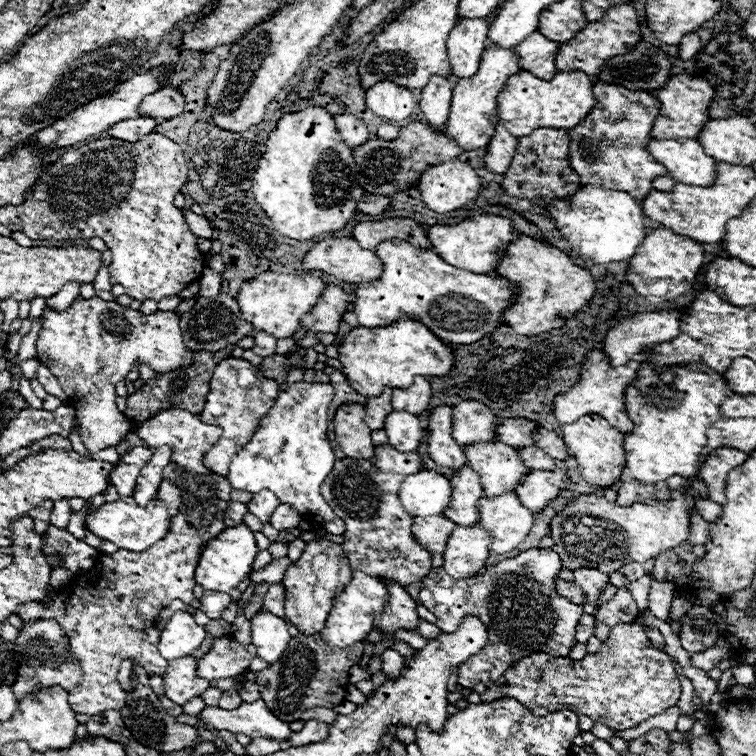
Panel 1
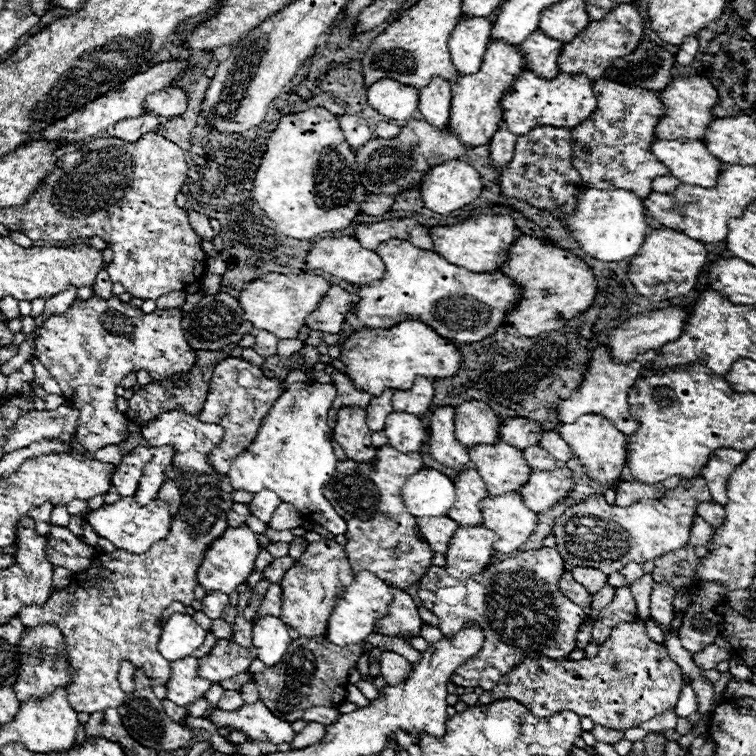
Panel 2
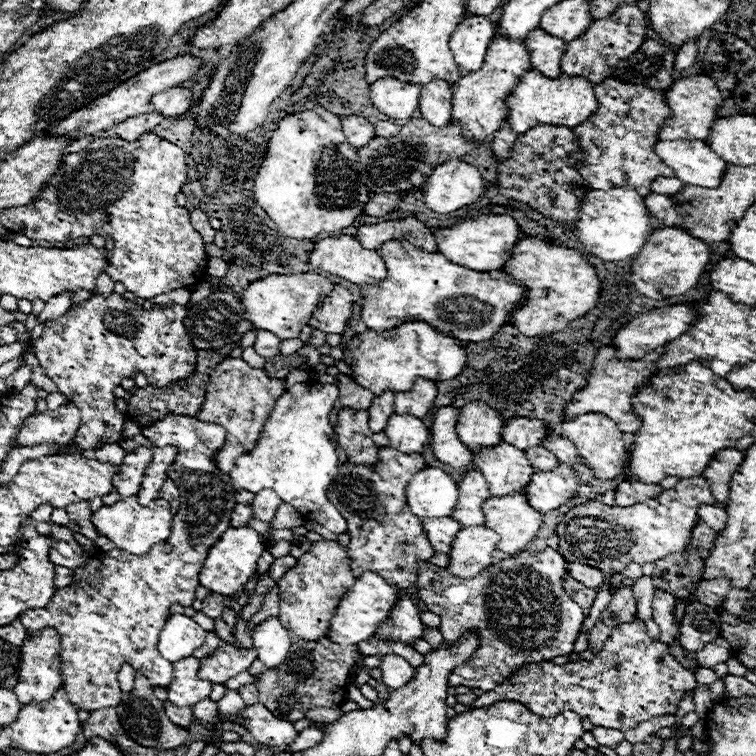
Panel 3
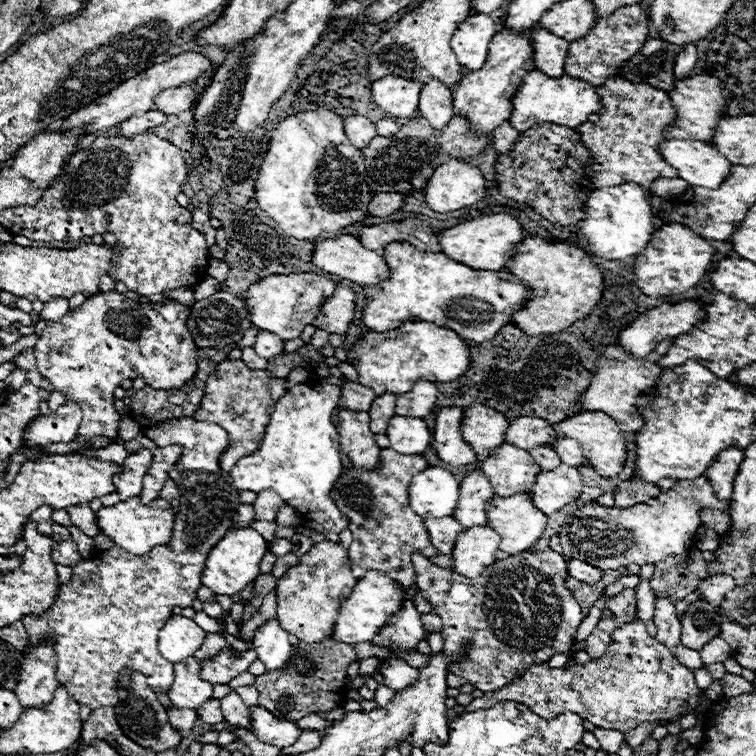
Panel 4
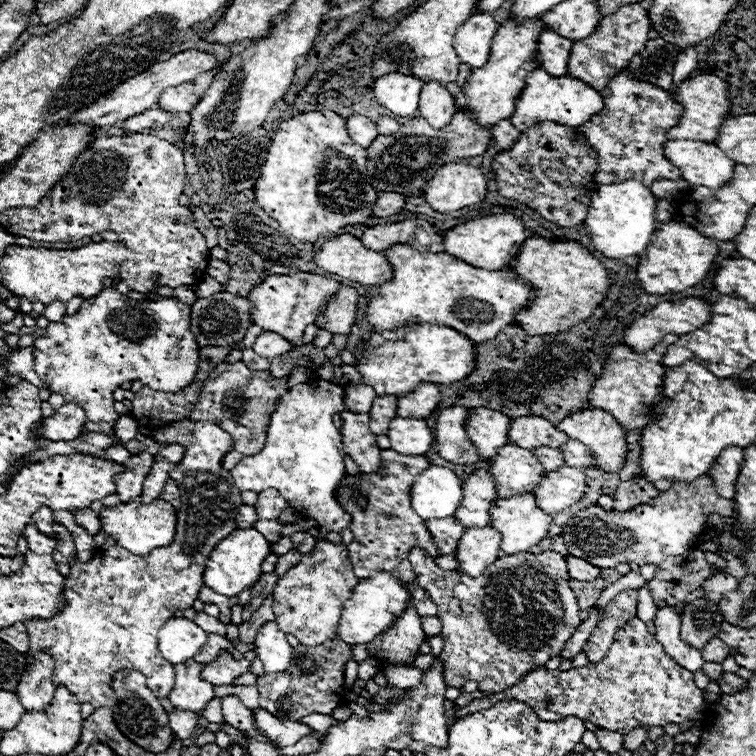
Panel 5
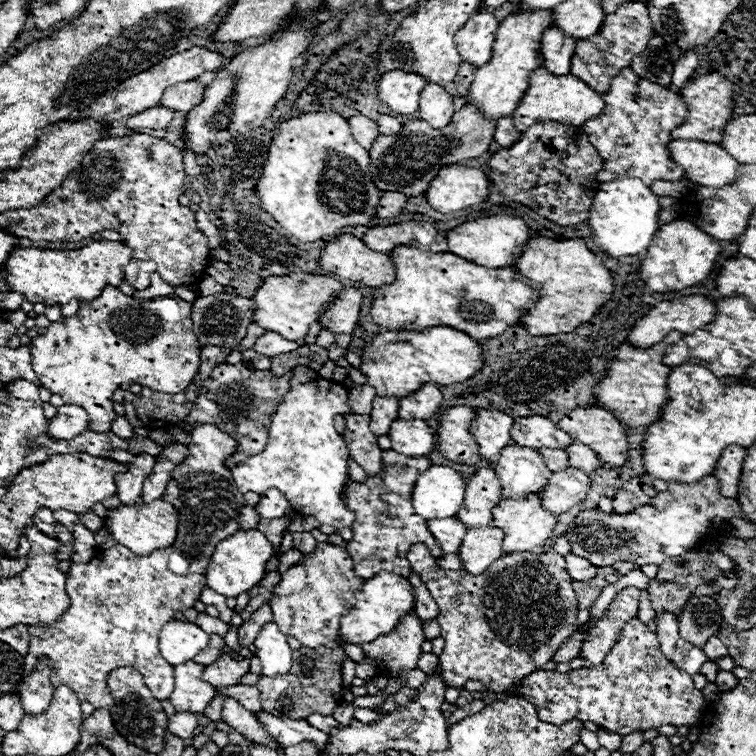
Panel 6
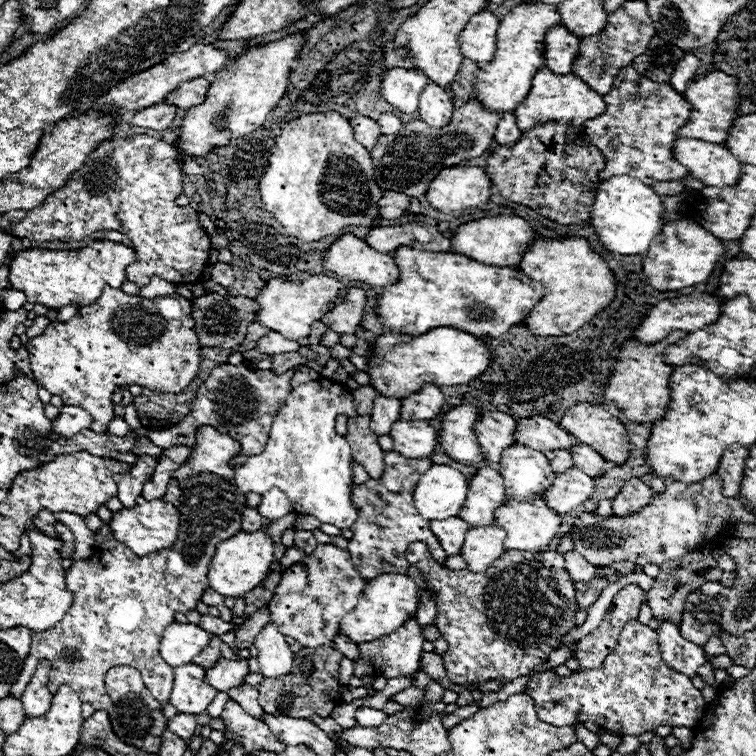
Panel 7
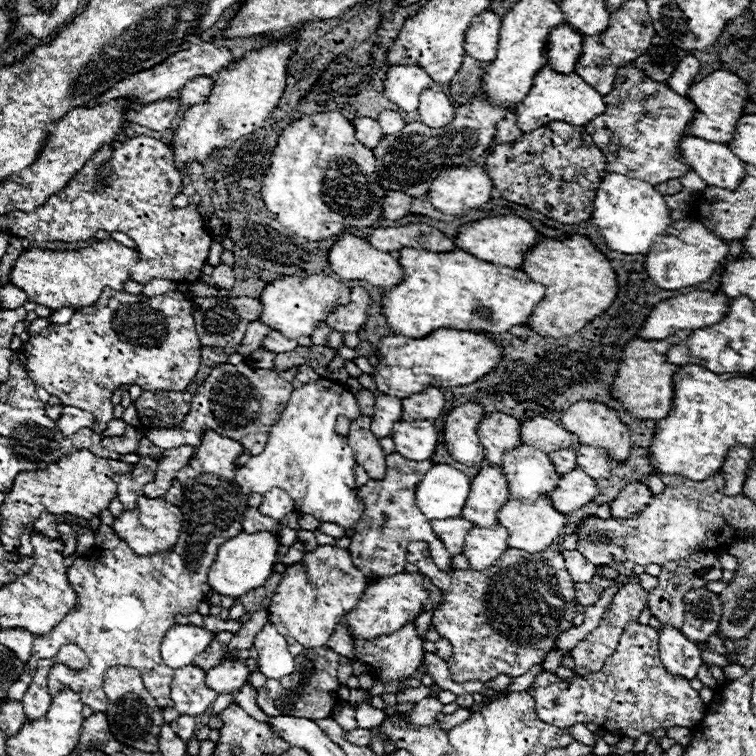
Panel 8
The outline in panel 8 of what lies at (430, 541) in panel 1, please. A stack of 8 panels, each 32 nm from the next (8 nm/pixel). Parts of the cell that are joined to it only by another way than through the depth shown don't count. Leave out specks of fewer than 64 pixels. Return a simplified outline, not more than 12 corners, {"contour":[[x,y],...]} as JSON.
{"contour":[[462,517],[432,520],[432,528],[452,556],[462,554],[474,528]]}

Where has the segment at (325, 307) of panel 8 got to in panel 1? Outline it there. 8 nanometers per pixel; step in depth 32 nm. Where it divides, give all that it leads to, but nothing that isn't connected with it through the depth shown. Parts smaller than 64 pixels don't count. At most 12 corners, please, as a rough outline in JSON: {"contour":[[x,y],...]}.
{"contour":[[264,272],[242,284],[242,320],[292,338],[326,282]]}

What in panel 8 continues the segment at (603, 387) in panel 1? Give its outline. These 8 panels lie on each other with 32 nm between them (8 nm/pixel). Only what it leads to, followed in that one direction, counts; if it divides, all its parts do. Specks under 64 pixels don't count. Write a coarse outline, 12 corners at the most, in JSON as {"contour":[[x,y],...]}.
{"contour":[[632,340],[614,398],[640,420],[662,420],[674,400],[670,340]]}

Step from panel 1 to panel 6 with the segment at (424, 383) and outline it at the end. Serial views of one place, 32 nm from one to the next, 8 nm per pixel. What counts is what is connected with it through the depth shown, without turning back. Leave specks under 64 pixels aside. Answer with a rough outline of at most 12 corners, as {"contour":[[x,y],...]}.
{"contour":[[436,384],[400,398],[398,416],[428,420],[442,406]]}

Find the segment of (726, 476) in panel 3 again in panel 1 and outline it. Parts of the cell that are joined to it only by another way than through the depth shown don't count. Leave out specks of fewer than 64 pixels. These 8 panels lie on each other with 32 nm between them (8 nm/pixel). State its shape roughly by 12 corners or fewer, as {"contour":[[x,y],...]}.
{"contour":[[718,448],[702,464],[710,500],[726,502],[726,478],[746,452]]}

